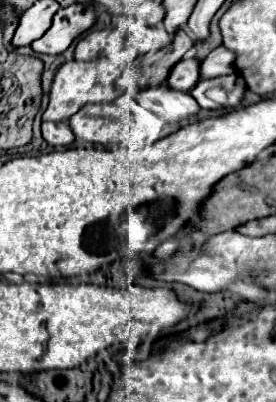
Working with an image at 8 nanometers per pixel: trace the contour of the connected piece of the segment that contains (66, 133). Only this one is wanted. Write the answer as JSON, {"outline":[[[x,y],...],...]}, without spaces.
{"outline":[[[46,121],[46,123],[42,123],[42,137],[52,147],[68,147],[76,139],[68,121]]]}

